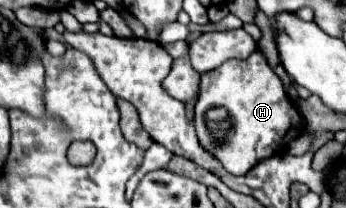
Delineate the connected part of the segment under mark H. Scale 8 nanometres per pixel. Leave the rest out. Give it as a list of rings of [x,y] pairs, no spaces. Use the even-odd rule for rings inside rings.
[[[257,48],[246,61],[230,59],[202,75],[194,127],[200,145],[210,155],[216,155],[228,173],[246,175],[256,163],[280,153],[292,139],[300,137],[304,121],[296,105],[288,99],[280,77],[270,69],[266,55]],[[214,107],[224,107],[228,117],[220,121],[218,129],[208,129],[206,111]]]

